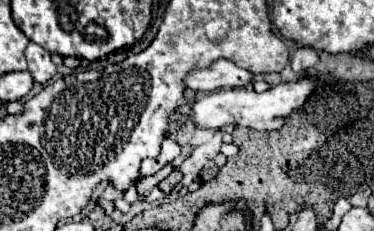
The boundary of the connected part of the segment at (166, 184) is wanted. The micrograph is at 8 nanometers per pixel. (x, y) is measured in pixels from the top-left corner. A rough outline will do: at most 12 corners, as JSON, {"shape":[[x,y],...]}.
{"shape":[[175,169],[167,179],[157,187],[163,193],[171,189],[181,181],[181,171]]}

